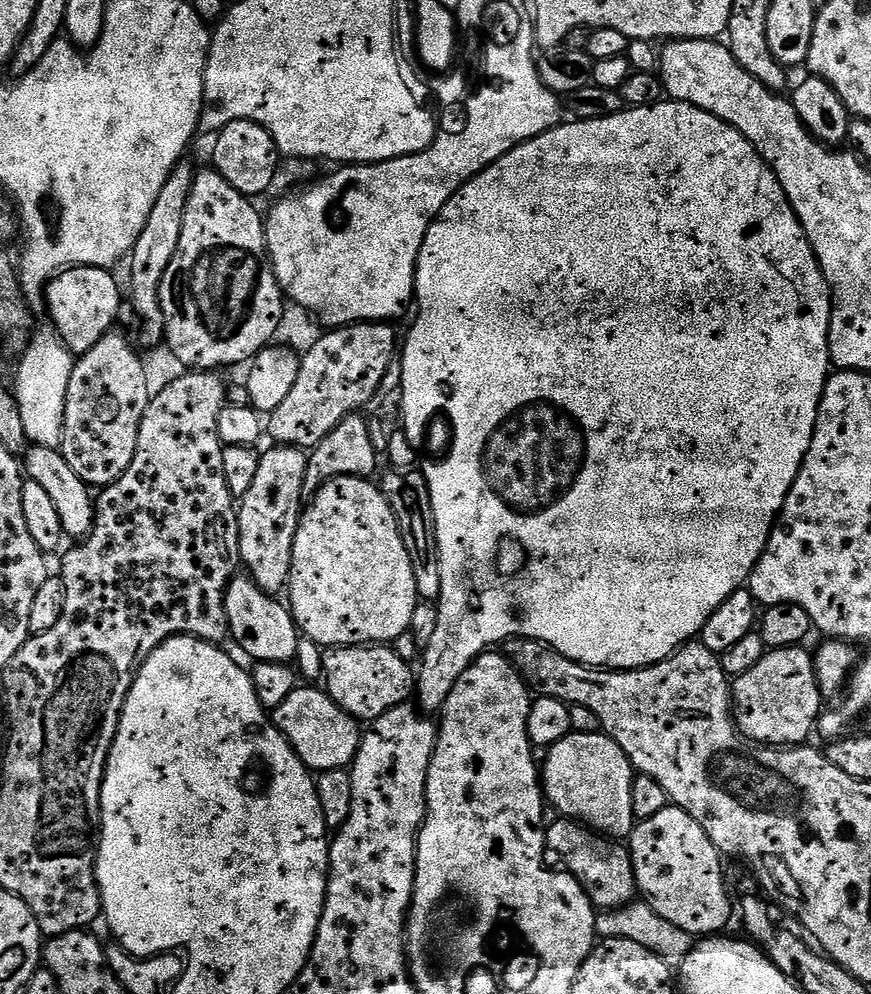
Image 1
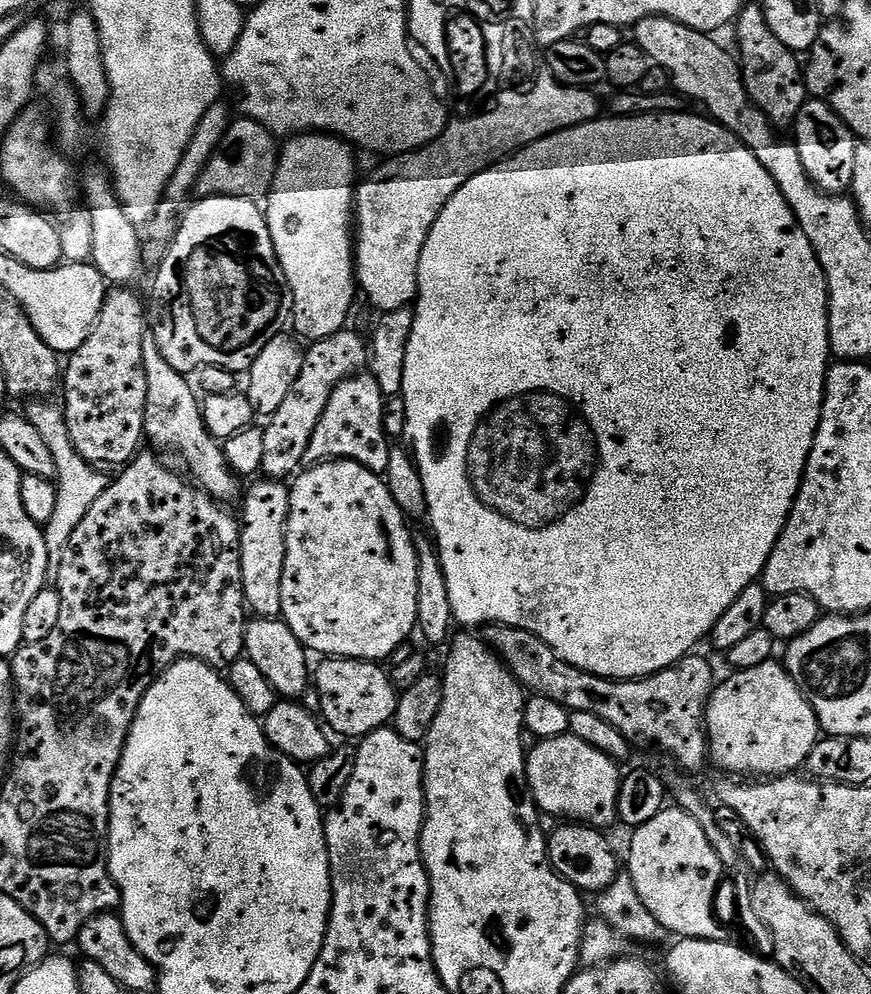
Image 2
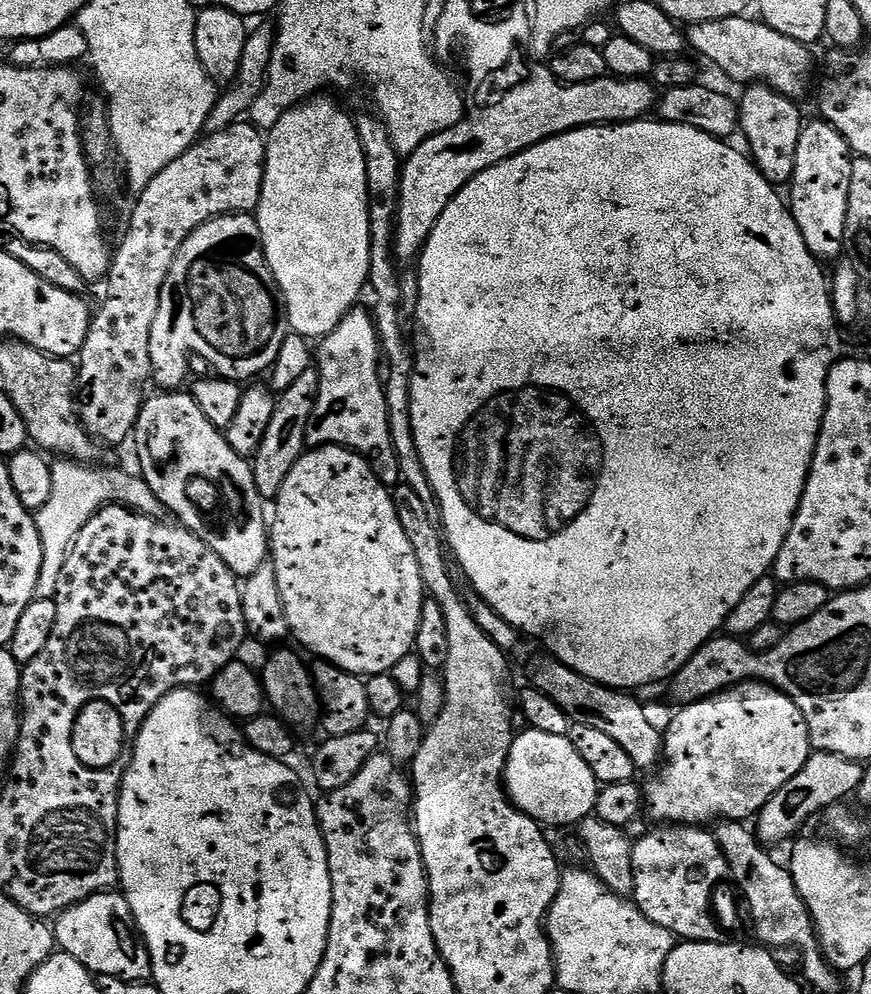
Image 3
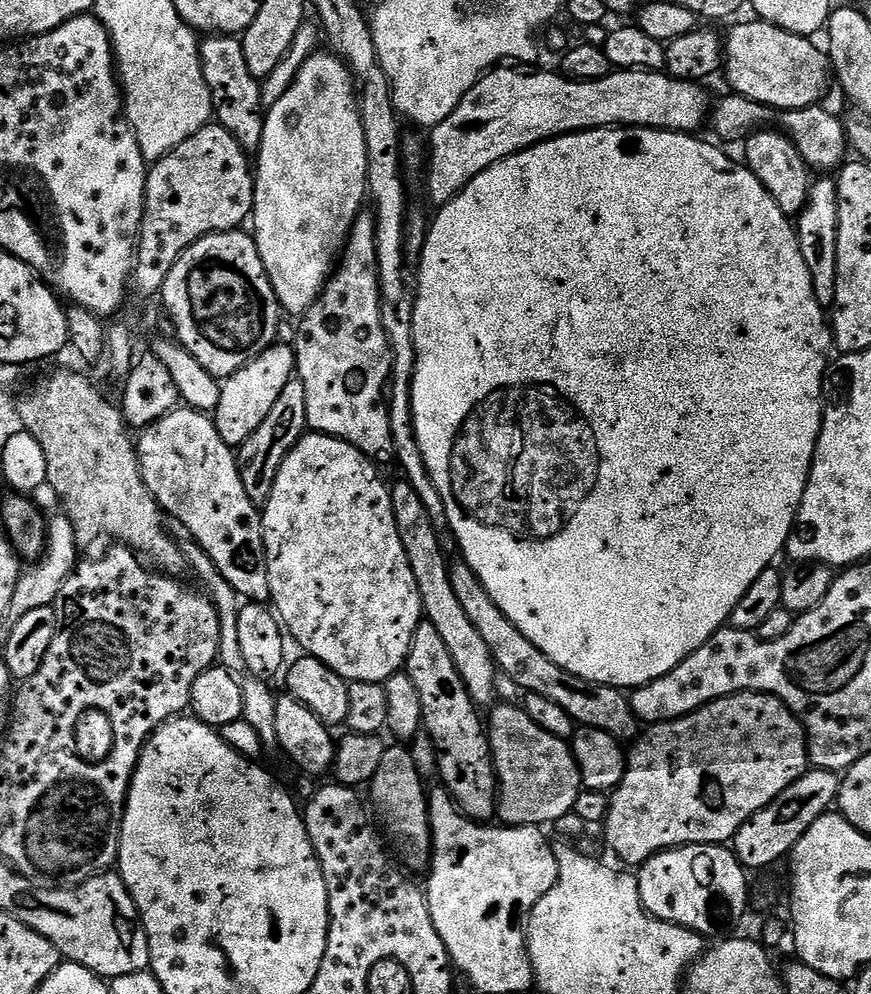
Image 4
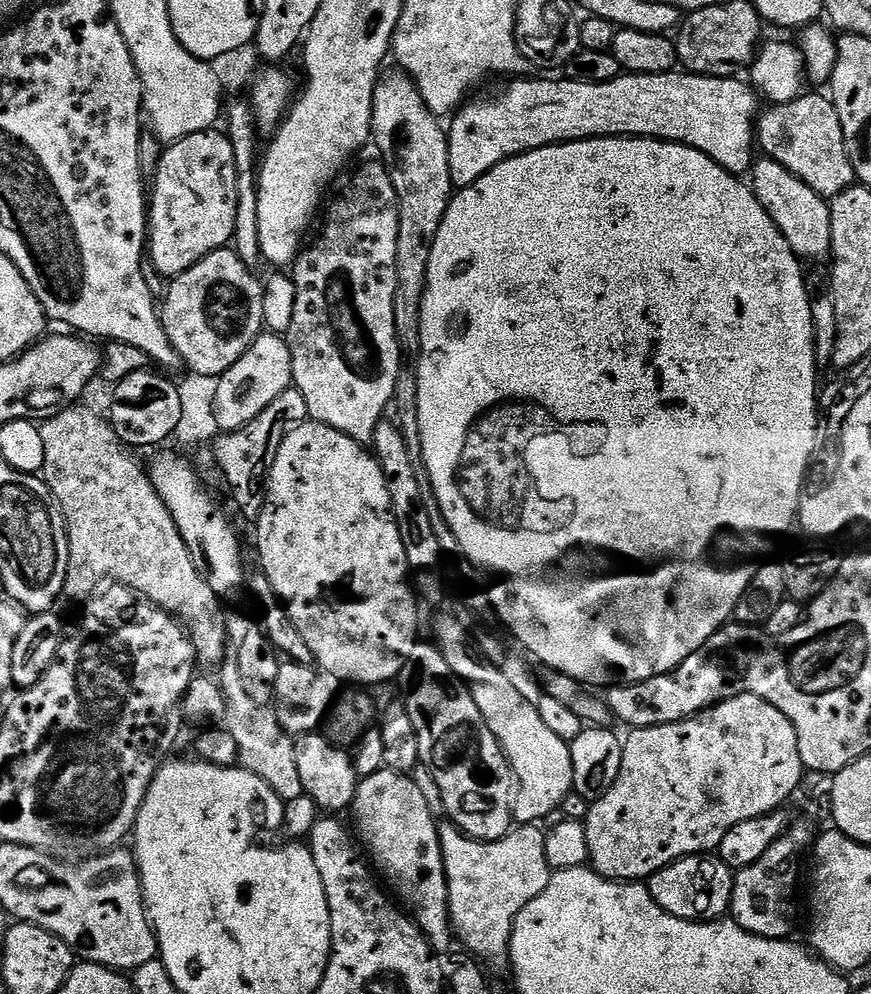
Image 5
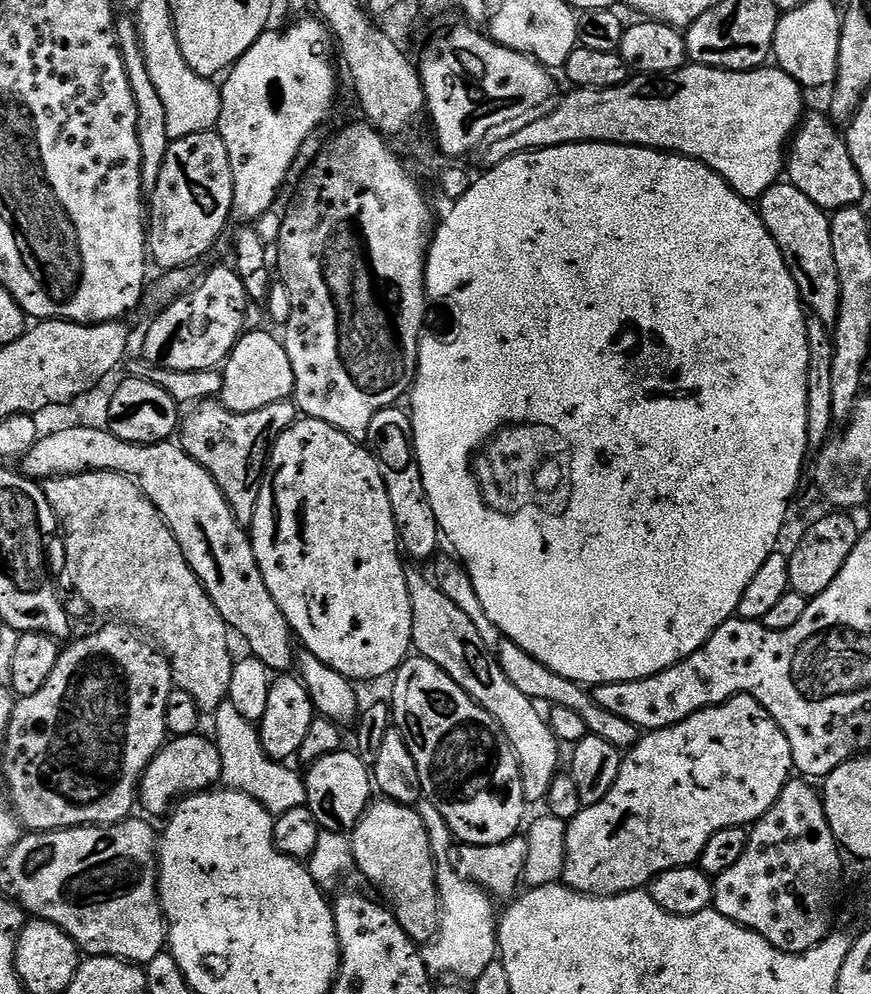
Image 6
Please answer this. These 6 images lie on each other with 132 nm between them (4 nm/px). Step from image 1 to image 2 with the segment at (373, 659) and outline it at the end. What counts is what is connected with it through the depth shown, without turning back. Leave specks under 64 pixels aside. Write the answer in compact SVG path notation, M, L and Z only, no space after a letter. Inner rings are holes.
M324 658L321 664L314 668L314 692L320 699L319 715L323 723L333 733L340 736L356 736L363 738L369 736L374 730L391 725L396 714L396 701L398 693L392 684L392 677L387 667L370 660L342 660L339 658Z

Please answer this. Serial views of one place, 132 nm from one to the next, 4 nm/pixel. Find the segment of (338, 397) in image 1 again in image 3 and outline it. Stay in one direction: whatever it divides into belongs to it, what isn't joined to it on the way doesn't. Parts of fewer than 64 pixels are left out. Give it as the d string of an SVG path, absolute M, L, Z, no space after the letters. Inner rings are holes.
M309 370L299 375L298 380L288 389L279 393L274 418L270 418L270 426L266 426L266 438L262 438L262 446L258 446L250 463L254 474L254 486L258 490L261 501L275 501L282 490L282 482L286 482L286 474L299 462L306 451L304 439L306 426L316 401L316 388L320 385L320 377Z

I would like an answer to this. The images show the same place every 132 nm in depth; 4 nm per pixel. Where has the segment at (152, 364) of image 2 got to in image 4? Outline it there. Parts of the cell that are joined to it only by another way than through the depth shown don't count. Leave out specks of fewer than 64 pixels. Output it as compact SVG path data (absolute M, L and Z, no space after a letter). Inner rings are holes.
M180 406L143 429L139 436L136 454L140 457L140 473L161 509L171 519L173 516L192 535L189 537L210 554L214 566L218 566L218 574L245 601L267 601L270 574L262 512L257 504L250 502L250 494L242 486L237 453L222 442L215 423L195 408Z

